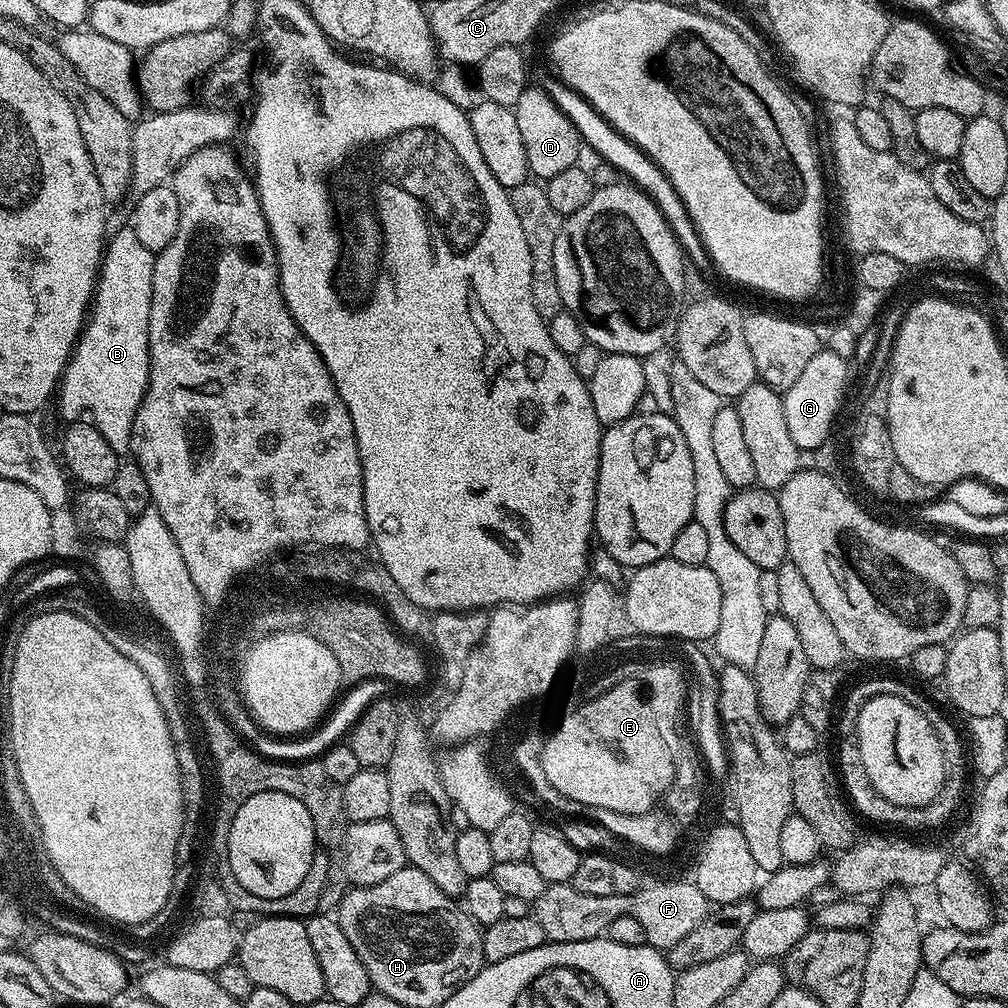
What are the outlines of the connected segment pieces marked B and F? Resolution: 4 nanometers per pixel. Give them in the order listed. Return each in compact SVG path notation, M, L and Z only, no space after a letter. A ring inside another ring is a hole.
M125 226L119 232L111 233L106 247L102 253L102 263L98 273L98 279L94 289L94 299L90 305L90 315L87 317L80 339L76 342L76 347L72 349L72 356L64 368L64 375L58 381L58 400L60 396L60 416L68 424L89 424L114 446L117 454L124 454L129 451L132 442L132 427L138 406L148 389L148 375L150 374L150 354L148 353L148 327L150 326L150 302L152 301L152 279L154 278L154 254L145 246L142 246L141 239L135 233L132 226Z
M664 880L661 884L649 883L640 892L624 896L626 916L638 918L644 927L644 939L654 948L667 950L673 948L698 922L702 922L710 914L710 905L706 894L698 890L695 882L688 884L684 880Z

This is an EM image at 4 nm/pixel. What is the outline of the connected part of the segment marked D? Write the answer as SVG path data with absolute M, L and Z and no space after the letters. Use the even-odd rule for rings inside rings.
M539 86L524 89L522 98L518 98L515 109L518 118L518 131L522 133L522 146L526 146L528 171L537 181L547 182L554 174L576 167L578 146L582 142L580 131L566 118L566 114Z

